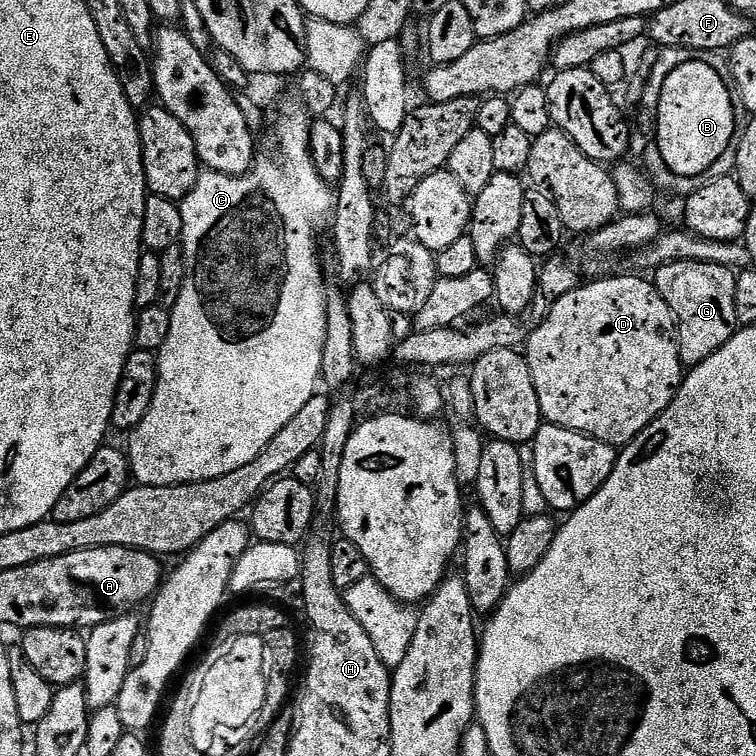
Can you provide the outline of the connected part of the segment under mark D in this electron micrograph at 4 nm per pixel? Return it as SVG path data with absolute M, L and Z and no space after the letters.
M608 274L603 278L597 278L591 282L585 282L579 288L570 290L570 294L562 294L562 298L551 301L548 313L544 321L536 329L529 331L526 336L526 359L528 369L534 382L534 390L538 394L538 406L540 415L547 423L556 424L559 428L569 428L575 432L581 432L587 436L593 436L595 440L601 440L613 446L629 444L650 422L654 422L670 406L670 402L676 397L680 389L682 379L682 365L680 362L680 346L674 335L674 317L670 306L662 298L662 294L656 288L651 279L643 280L640 276L616 276Z

